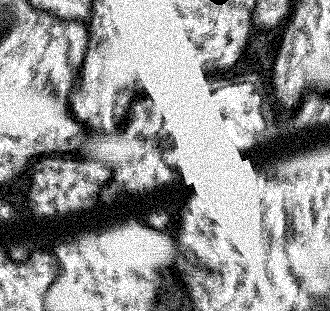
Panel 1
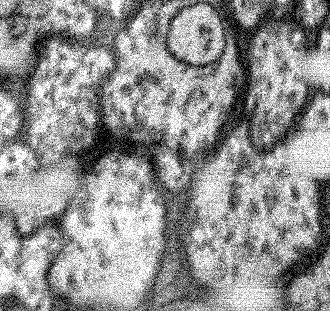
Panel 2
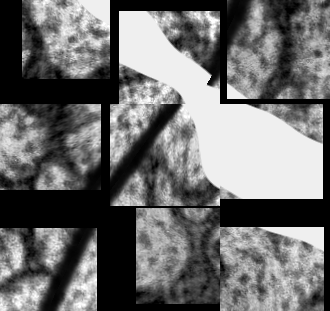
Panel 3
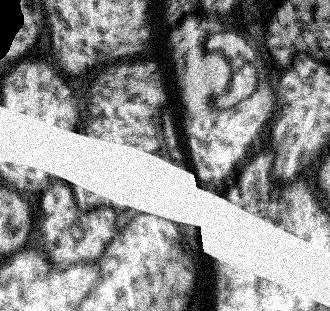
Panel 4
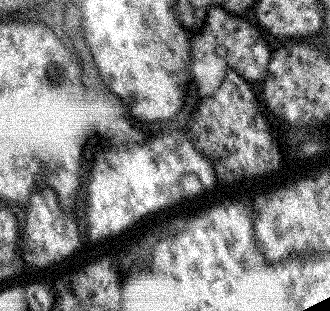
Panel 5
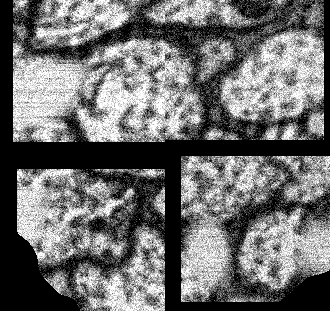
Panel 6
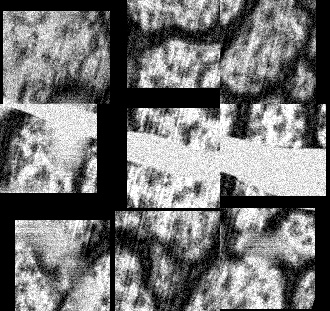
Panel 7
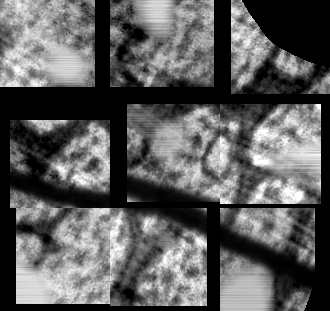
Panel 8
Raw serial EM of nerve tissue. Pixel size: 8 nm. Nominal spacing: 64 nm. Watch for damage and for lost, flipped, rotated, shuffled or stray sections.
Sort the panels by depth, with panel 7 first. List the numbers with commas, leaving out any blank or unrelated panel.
7, 8, 2, 1, 5, 4, 3, 6

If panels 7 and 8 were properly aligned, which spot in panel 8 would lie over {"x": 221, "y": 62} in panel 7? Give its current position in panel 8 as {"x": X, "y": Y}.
{"x": 252, "y": 132}

